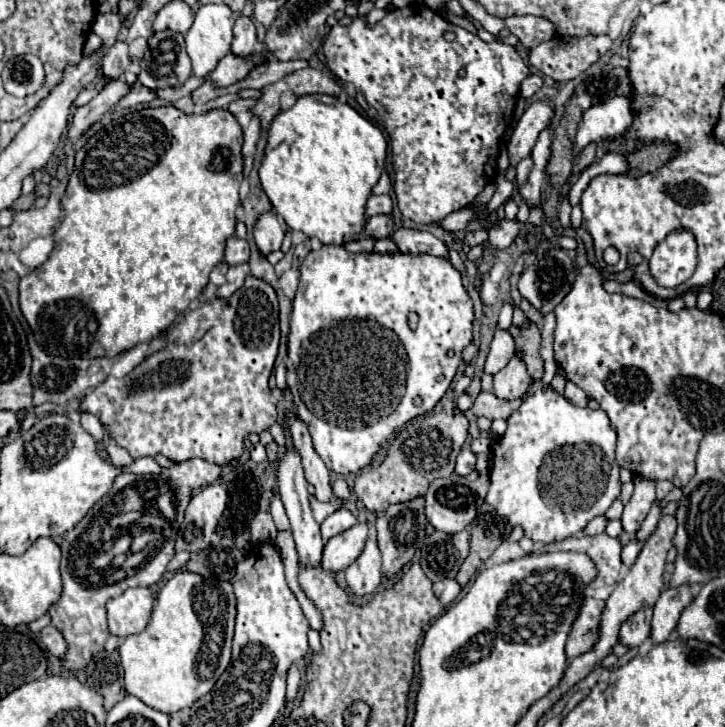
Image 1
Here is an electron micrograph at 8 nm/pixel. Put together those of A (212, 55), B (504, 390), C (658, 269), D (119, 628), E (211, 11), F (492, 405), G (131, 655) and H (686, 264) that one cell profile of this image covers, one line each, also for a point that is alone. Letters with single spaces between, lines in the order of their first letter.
A E
B
C H
D
F
G

